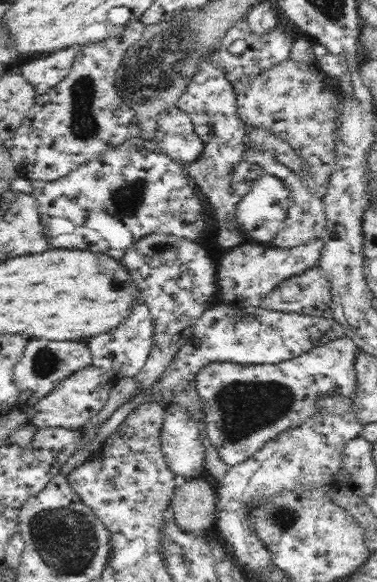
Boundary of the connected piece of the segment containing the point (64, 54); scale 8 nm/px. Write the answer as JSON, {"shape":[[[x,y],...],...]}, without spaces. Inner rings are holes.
{"shape":[[[77,46],[54,51],[48,56],[34,59],[30,62],[22,61],[18,65],[21,75],[35,88],[37,95],[44,94],[62,82],[77,57]]]}

